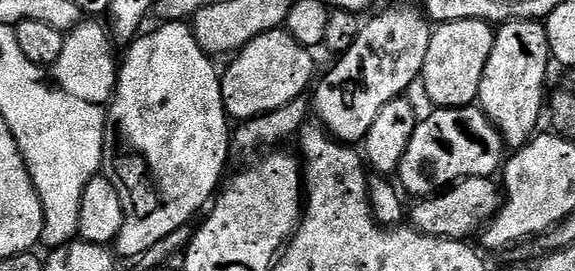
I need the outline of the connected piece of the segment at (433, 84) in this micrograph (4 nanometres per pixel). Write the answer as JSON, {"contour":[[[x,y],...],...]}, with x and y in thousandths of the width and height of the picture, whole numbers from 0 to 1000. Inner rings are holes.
{"contour":[[[802,66],[753,100],[730,317],[741,328],[757,395],[800,399],[830,380],[835,295],[842,295],[842,236],[849,236],[849,207],[856,207],[861,122],[861,100],[838,66]]]}

